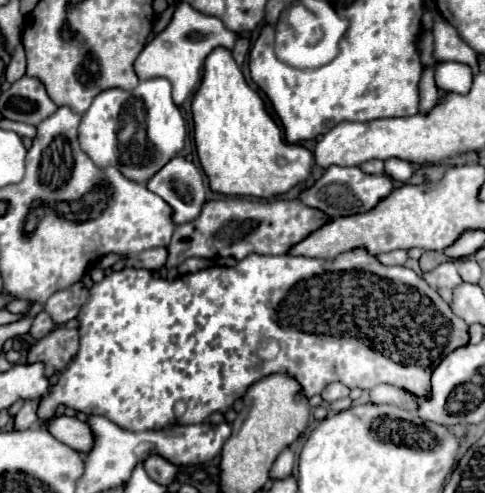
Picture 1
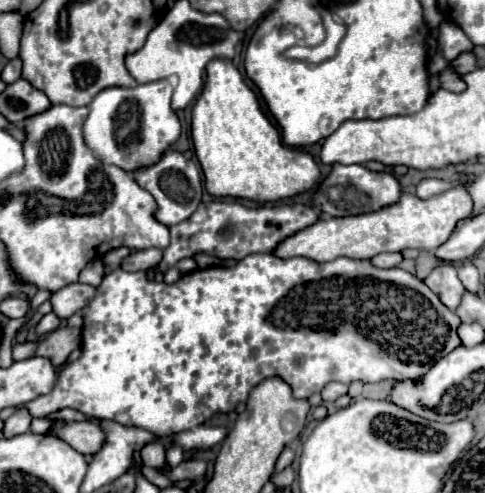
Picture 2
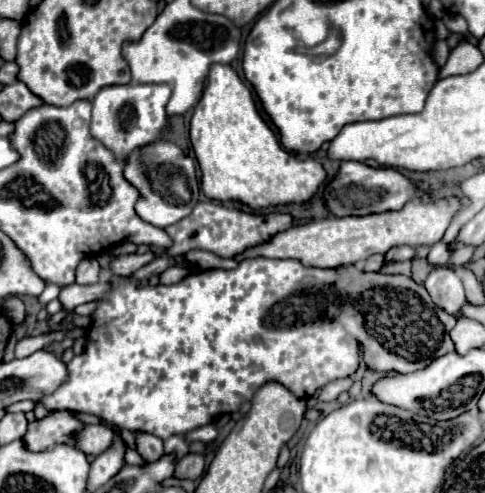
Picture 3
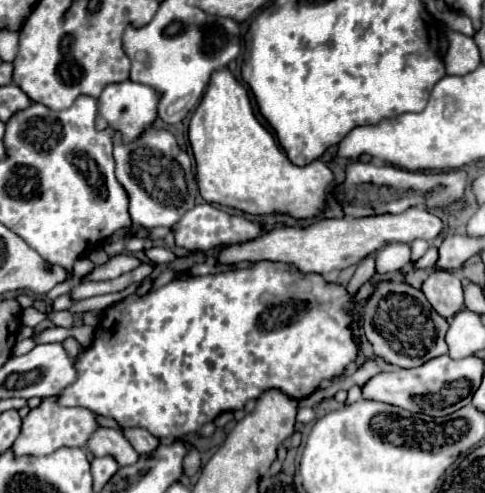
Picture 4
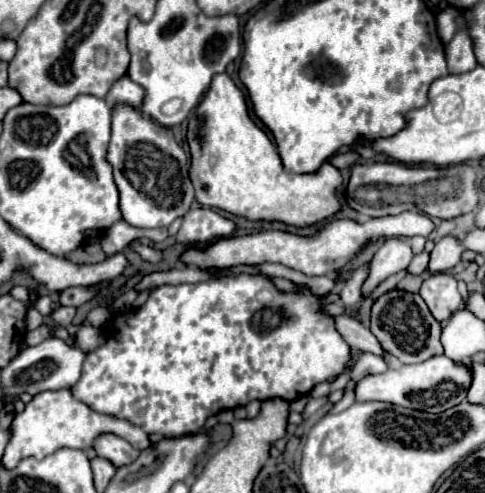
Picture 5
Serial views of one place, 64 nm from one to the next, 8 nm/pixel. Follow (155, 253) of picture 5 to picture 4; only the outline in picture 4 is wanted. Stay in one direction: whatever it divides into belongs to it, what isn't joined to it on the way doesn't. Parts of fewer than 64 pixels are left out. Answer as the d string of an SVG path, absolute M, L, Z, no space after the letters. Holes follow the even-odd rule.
M152 247L144 251L146 257L155 264L170 263L175 260L176 255L164 247Z

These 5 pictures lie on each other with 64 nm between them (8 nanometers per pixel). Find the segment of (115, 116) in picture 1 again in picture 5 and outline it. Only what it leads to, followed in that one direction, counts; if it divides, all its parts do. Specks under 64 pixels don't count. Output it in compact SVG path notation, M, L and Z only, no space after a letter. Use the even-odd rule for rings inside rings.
M124 76L124 78L120 78L118 82L112 84L112 88L108 90L104 100L106 100L106 104L110 108L114 108L118 104L128 104L134 110L140 110L144 98L146 98L144 88L140 84L136 84L136 82L132 82L128 76Z

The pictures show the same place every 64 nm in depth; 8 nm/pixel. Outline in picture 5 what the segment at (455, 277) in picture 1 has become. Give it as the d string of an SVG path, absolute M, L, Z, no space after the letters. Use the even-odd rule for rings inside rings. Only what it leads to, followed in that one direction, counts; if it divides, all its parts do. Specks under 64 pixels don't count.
M432 274L424 280L420 288L420 296L426 300L430 312L436 320L448 320L456 310L464 306L464 300L458 292L458 280L452 274Z

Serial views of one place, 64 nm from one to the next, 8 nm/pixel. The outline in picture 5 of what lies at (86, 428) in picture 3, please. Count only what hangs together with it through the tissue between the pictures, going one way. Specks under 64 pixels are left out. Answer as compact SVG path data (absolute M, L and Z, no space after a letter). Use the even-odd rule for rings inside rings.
M100 434L94 440L94 450L100 458L108 458L116 468L132 464L140 454L136 448L132 448L130 442L116 434Z

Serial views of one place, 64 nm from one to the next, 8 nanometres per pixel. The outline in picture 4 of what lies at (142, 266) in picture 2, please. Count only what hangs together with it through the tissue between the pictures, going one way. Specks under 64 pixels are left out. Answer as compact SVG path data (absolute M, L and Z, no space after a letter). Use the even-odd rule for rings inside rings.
M118 254L112 256L104 266L96 266L94 272L88 274L88 280L110 280L110 278L118 278L134 268L138 268L142 262L132 256L132 254Z

